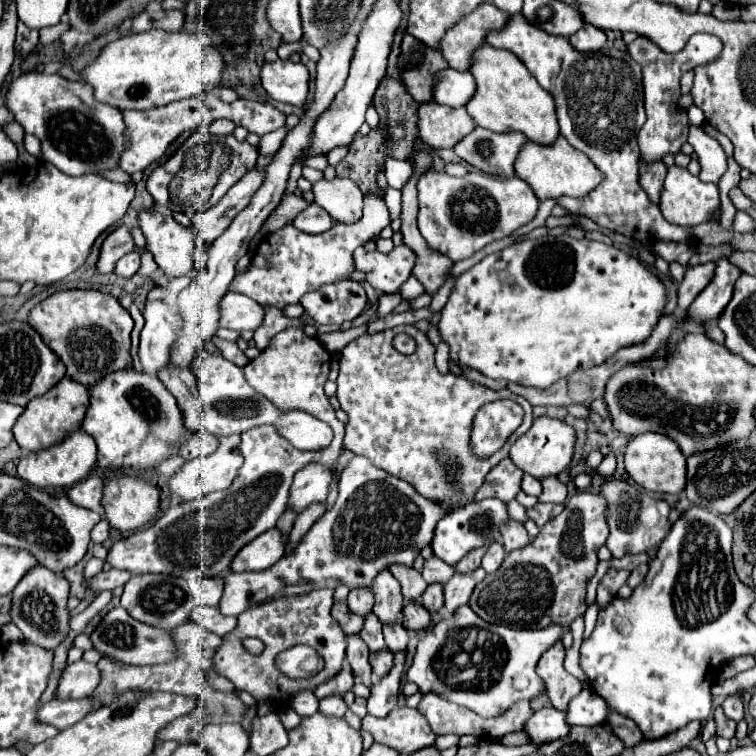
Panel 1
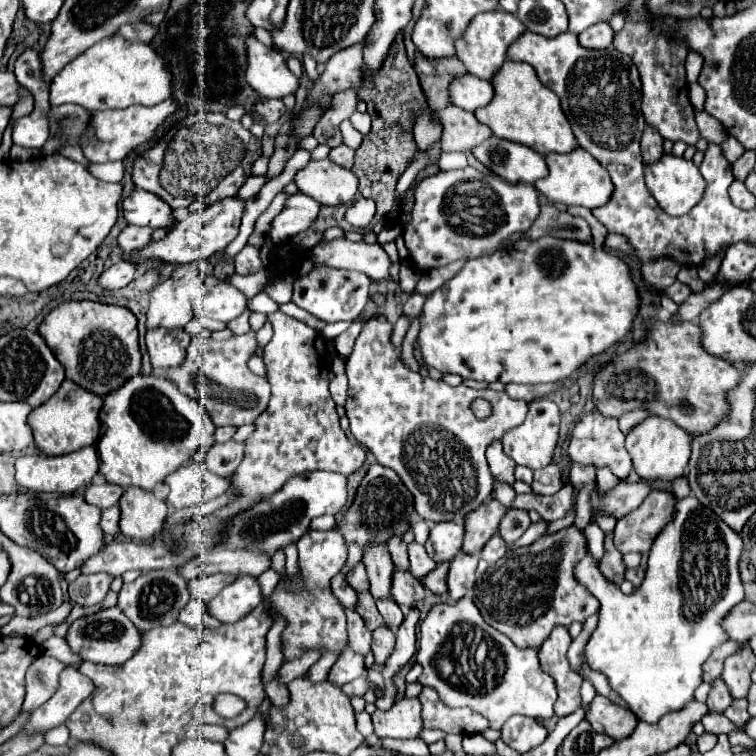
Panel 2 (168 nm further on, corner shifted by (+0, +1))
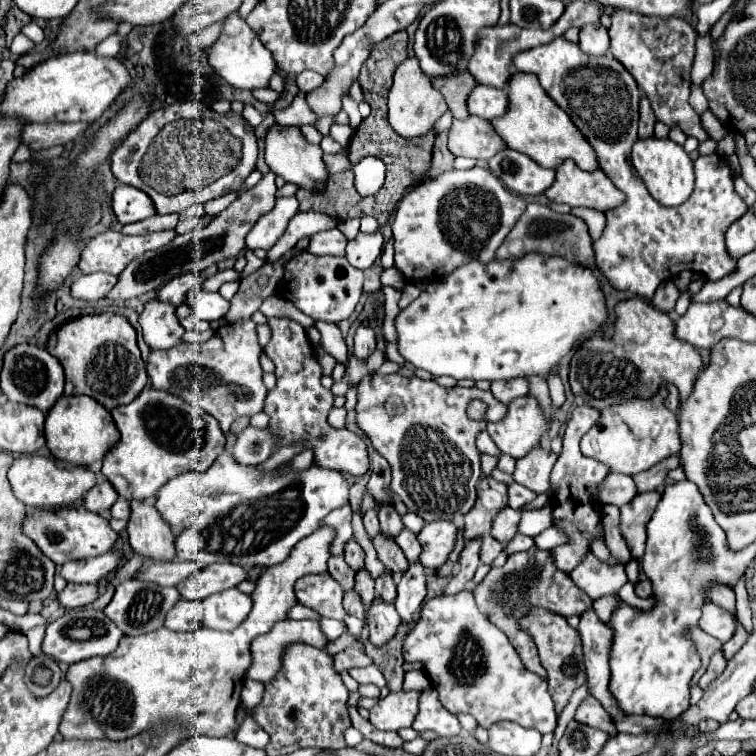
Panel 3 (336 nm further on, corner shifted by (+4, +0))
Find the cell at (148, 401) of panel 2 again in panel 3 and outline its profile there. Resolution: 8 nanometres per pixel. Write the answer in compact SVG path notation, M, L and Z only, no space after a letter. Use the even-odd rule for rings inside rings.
M146 387L130 405L116 407L112 417L122 437L104 457L102 473L112 481L118 495L128 501L156 495L166 481L180 473L208 471L220 451L224 451L226 435L212 415L152 387Z

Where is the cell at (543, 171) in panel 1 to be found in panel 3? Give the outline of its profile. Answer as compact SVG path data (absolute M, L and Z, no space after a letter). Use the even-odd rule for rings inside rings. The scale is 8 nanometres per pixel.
M572 161L556 169L556 181L546 191L546 197L570 207L586 207L610 211L626 201L626 195L602 171L582 171Z

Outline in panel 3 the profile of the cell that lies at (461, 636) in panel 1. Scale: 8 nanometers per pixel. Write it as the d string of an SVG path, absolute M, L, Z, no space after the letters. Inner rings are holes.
M468 589L456 595L440 595L426 601L416 625L404 639L402 655L406 661L424 663L424 671L428 673L434 689L438 691L440 703L450 713L470 713L482 727L490 727L496 721L514 721L524 727L538 729L540 733L552 733L556 727L554 703L546 691L546 681L538 675L532 675L520 663L520 657L508 643L508 637L484 613L478 611L474 595Z

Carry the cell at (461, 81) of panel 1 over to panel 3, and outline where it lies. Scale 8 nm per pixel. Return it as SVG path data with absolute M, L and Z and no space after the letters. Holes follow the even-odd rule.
M478 83L472 95L468 97L468 111L470 115L482 119L496 119L508 111L508 91L496 91L494 87L484 87Z

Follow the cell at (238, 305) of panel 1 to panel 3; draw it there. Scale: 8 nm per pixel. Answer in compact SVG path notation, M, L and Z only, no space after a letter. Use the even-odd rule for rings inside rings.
M192 289L186 293L186 303L190 305L192 313L200 315L206 321L218 321L230 309L230 303L220 293L208 293L198 289Z

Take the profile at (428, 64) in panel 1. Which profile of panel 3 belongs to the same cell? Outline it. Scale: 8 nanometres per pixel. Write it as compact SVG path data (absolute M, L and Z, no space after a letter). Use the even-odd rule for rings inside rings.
M468 71L460 75L450 75L448 79L434 79L432 83L444 95L448 109L456 119L466 119L470 115L466 109L466 99L470 91L476 87L476 79Z

